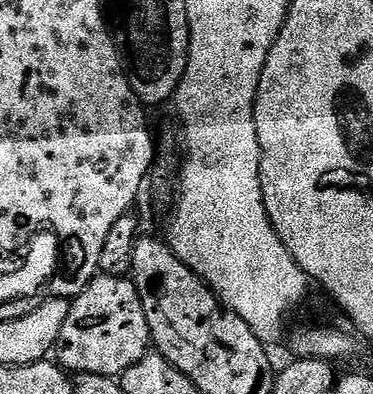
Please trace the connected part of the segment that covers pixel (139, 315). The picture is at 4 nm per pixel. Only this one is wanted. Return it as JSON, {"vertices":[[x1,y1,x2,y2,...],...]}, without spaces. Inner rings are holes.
{"vertices":[[99,273,82,293,71,299,69,317,61,325,57,363,68,373,119,377,137,365,151,346,149,321,145,321,145,309,134,283,127,277]]}

